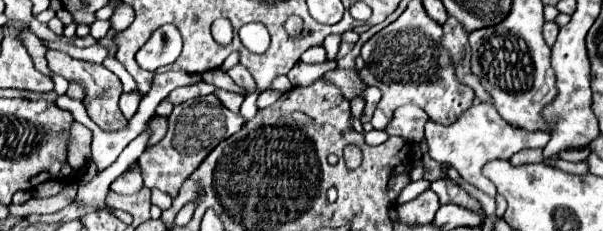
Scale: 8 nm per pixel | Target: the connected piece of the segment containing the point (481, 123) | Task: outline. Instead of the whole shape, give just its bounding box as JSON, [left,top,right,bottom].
[425,104,549,196]

